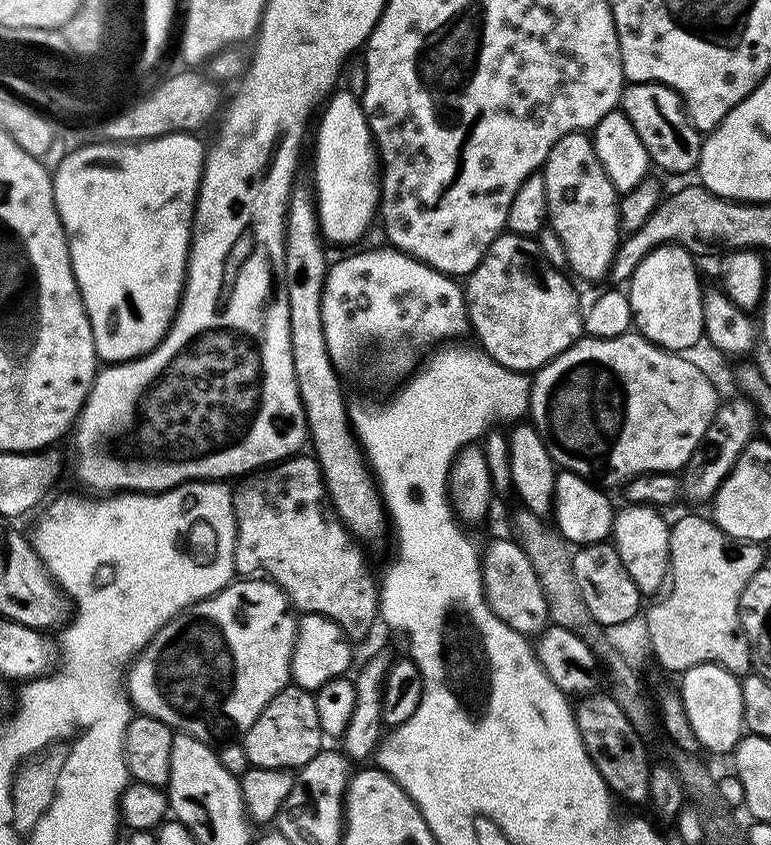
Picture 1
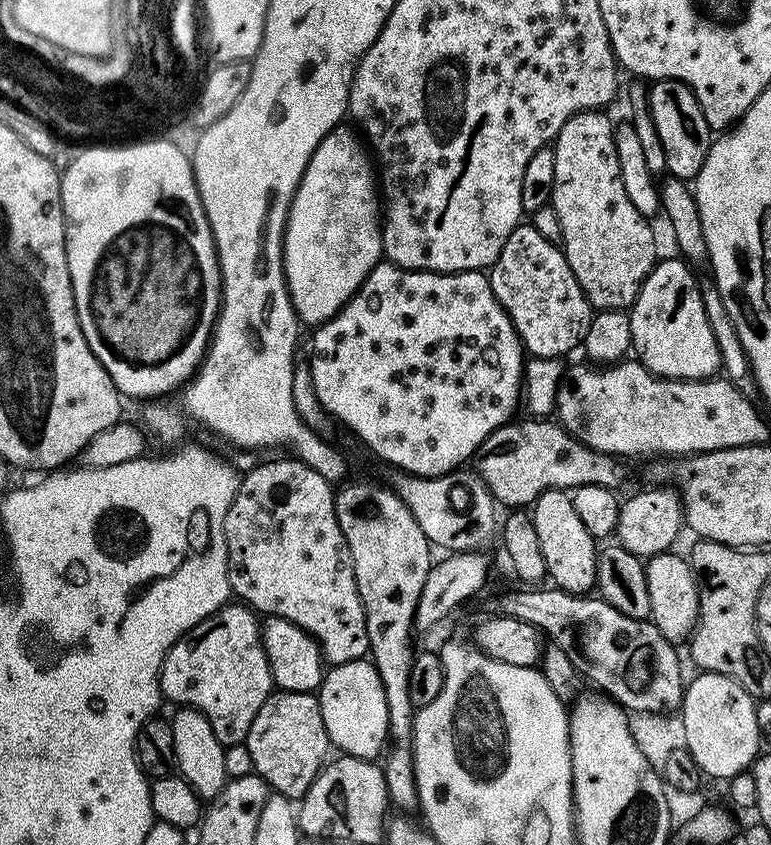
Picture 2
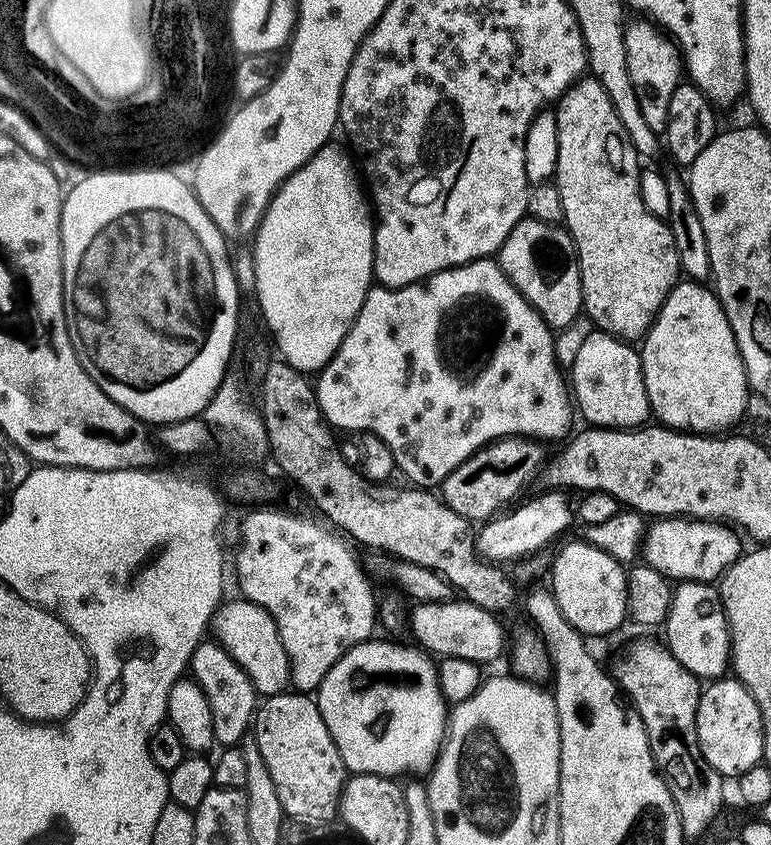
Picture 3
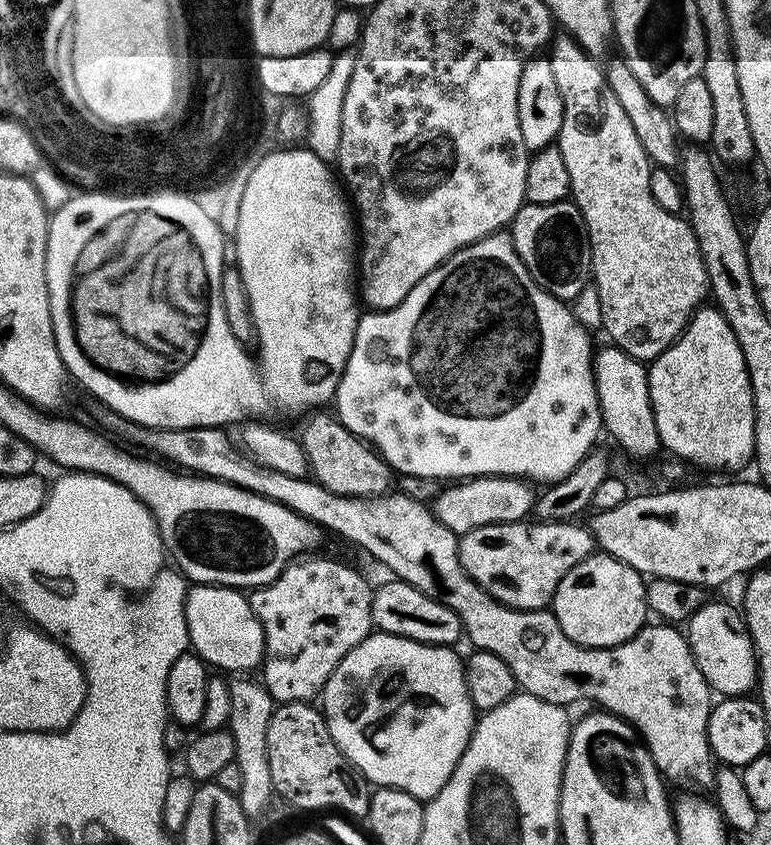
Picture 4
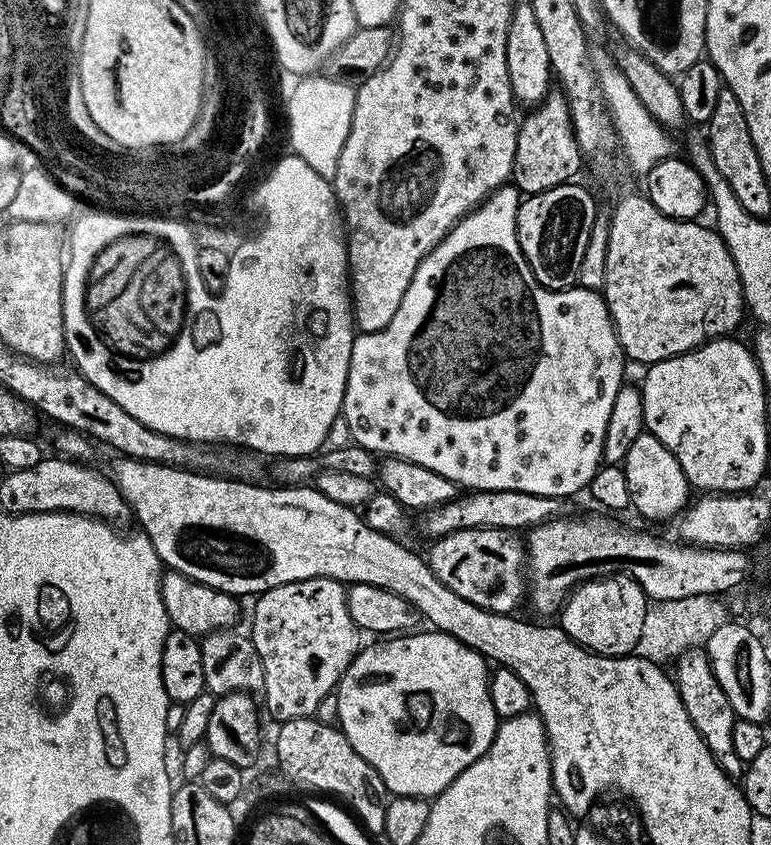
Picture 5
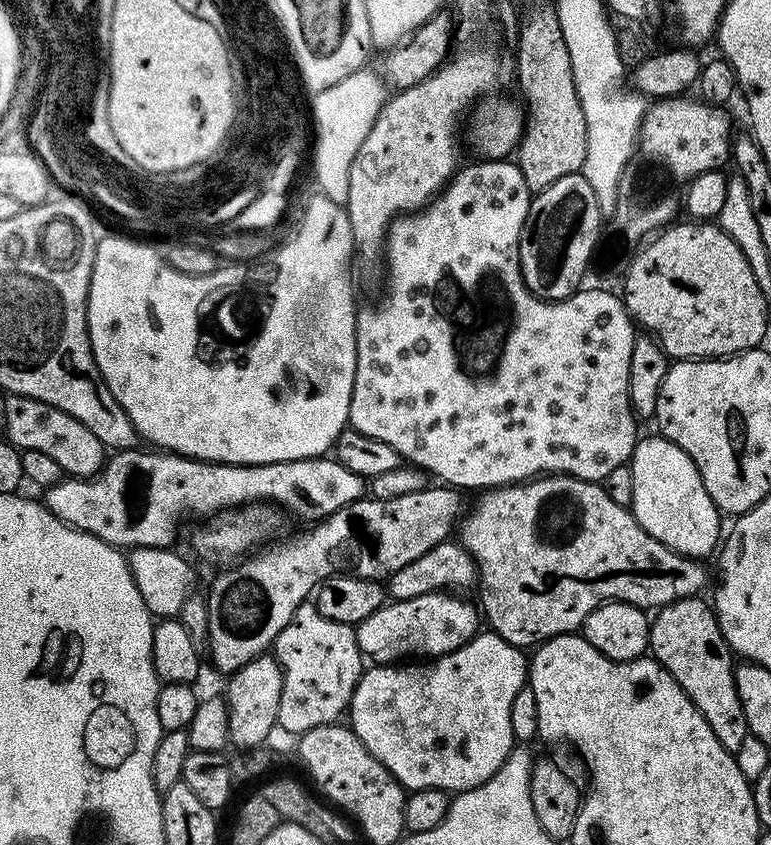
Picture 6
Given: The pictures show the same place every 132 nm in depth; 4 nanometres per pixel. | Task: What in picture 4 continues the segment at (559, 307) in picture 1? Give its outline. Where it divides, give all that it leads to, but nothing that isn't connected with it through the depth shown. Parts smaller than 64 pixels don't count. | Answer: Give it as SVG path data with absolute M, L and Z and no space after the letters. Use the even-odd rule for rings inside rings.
M571 199L549 204L529 204L518 210L510 225L512 245L522 258L532 280L545 288L551 296L571 302L590 283L592 255L588 245L588 231L578 206Z

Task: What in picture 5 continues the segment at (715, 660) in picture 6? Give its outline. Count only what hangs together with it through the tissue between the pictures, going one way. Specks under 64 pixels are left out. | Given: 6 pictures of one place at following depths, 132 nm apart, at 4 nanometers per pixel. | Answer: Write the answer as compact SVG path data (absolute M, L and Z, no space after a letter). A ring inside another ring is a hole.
M699 647L690 648L675 661L674 683L680 692L682 706L686 706L686 714L690 714L690 722L694 722L694 730L706 742L710 754L722 766L727 776L736 778L745 771L745 761L734 754L734 726L738 719L736 712L730 706L726 694L722 694L722 686L718 686L718 678L714 678L714 670L708 661L707 651Z

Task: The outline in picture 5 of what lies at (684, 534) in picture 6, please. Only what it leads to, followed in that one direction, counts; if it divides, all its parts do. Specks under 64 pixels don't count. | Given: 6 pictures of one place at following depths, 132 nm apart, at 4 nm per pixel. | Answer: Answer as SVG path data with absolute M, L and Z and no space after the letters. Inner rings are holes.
M650 434L634 438L634 446L626 454L623 462L626 482L630 486L631 507L637 508L648 520L668 520L671 516L679 517L690 504L690 485L678 458Z

